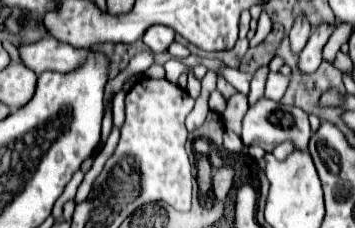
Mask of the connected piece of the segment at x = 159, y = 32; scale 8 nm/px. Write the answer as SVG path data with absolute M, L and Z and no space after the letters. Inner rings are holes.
M151 26L151 30L147 30L143 36L143 42L151 48L153 54L163 54L175 42L175 32L167 26Z

